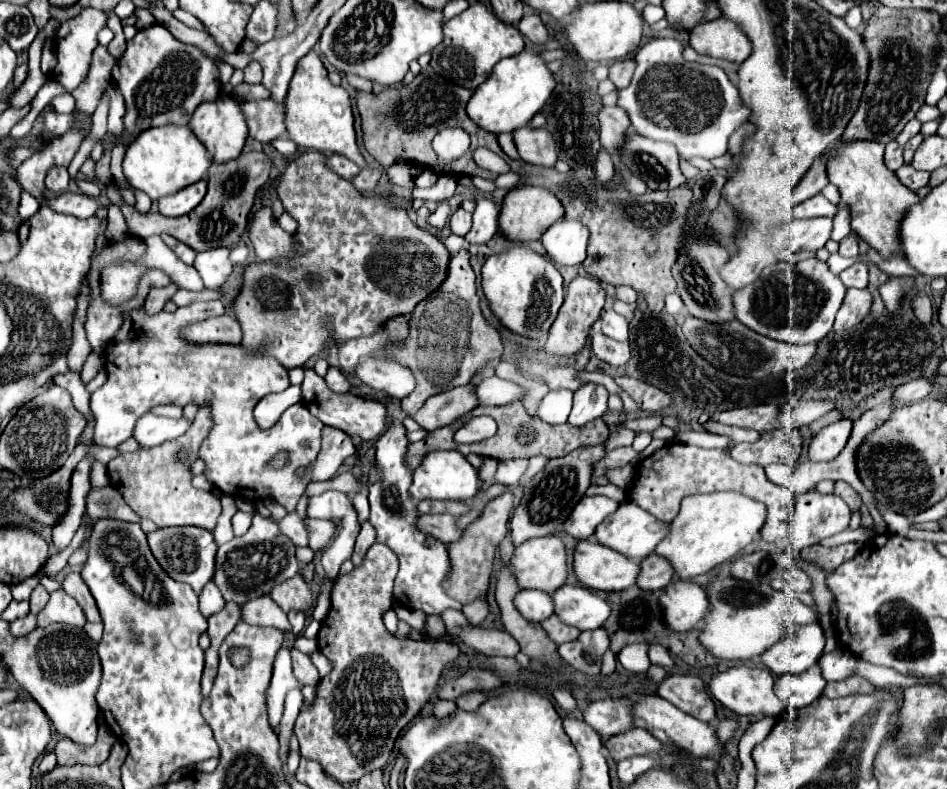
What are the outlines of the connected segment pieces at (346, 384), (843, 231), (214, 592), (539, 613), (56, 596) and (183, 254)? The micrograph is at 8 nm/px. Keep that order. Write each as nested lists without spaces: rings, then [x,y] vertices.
[[[330,367],[324,379],[326,379],[328,387],[330,387],[332,391],[336,391],[336,393],[346,393],[346,391],[350,391],[350,389],[352,389],[350,381],[348,381],[342,373],[338,373],[338,369],[336,369],[336,367]]]
[[[838,207],[838,211],[836,211],[836,217],[834,217],[834,227],[832,227],[832,239],[834,241],[840,241],[840,239],[844,239],[846,235],[850,233],[850,219],[848,219],[848,209],[840,209]]]
[[[210,581],[206,587],[204,587],[204,591],[200,593],[200,611],[208,617],[208,615],[212,615],[214,611],[220,611],[222,607],[224,607],[224,597],[222,597],[222,593],[220,593],[220,589]]]
[[[522,589],[516,595],[516,607],[526,619],[532,619],[536,623],[542,623],[554,613],[552,595],[540,589]]]
[[[58,589],[50,593],[50,601],[38,613],[38,625],[44,627],[48,623],[68,623],[74,627],[82,627],[86,623],[86,617],[80,605],[70,595],[66,595],[62,589]]]
[[[162,235],[162,239],[164,239],[164,243],[166,243],[184,263],[188,263],[188,265],[194,263],[194,259],[196,259],[196,251],[194,251],[194,249],[190,249],[188,245],[184,245],[182,241],[178,241],[178,239],[170,237],[170,235]]]

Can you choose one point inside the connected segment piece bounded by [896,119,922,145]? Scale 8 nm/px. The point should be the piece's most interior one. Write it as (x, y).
(912, 127)

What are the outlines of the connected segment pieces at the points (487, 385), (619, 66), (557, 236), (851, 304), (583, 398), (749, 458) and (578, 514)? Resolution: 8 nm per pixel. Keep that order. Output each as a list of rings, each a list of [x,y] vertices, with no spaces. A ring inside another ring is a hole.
[[[496,375],[480,379],[476,383],[476,389],[480,405],[505,405],[522,399],[522,389],[516,383],[504,381]]]
[[[624,59],[624,61],[616,61],[610,65],[610,73],[608,73],[608,79],[618,87],[628,87],[630,83],[630,77],[632,77],[632,71],[634,71],[634,65],[632,59]]]
[[[576,219],[556,221],[544,235],[542,245],[556,265],[580,265],[586,259],[590,231]]]
[[[848,289],[844,303],[836,315],[834,331],[846,331],[850,327],[856,327],[870,311],[872,295],[868,289]]]
[[[588,383],[584,391],[578,391],[574,395],[574,407],[568,417],[568,423],[576,427],[584,427],[586,423],[592,423],[596,419],[602,419],[608,411],[608,391],[602,385]]]
[[[774,429],[764,433],[754,443],[736,443],[730,453],[740,463],[756,463],[766,467],[770,463],[796,465],[800,451],[802,437],[798,429]]]
[[[604,495],[582,497],[580,503],[574,507],[572,515],[568,517],[568,523],[564,525],[564,529],[568,535],[576,539],[588,539],[596,531],[596,527],[616,509],[618,509],[618,503]]]

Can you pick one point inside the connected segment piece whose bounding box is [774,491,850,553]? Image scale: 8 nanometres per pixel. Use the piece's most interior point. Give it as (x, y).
(815, 517)

